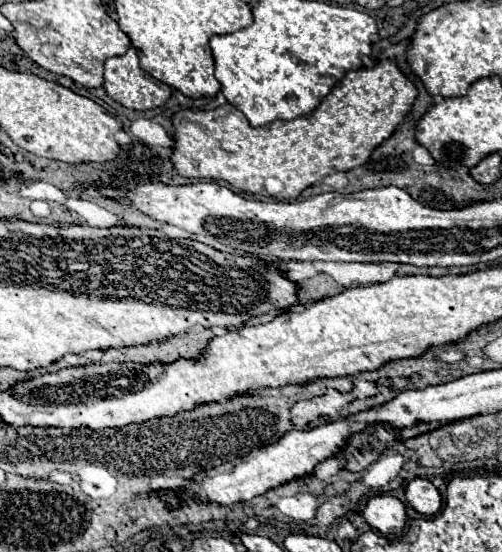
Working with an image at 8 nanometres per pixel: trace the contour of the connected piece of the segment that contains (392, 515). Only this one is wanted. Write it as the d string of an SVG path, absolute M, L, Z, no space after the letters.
M375 495L363 509L365 521L383 535L399 535L407 525L405 505L393 495Z

